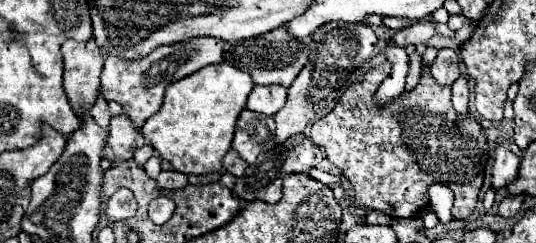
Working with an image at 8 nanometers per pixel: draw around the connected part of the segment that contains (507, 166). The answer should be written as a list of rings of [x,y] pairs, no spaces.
[[[498,144],[494,148],[494,168],[492,168],[494,188],[502,188],[510,184],[518,174],[518,164],[520,164],[520,158],[514,152],[510,152],[506,146]]]

